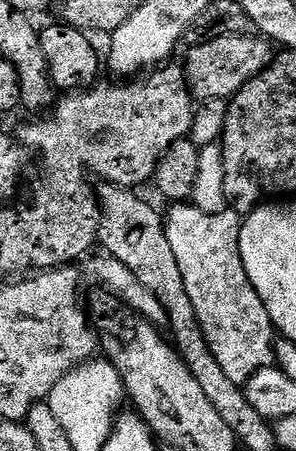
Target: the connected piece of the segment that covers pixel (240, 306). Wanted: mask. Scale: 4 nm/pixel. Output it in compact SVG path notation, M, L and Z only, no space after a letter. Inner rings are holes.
M175 204L170 209L171 211L165 214L169 245L173 247L173 256L177 256L177 265L181 267L181 280L185 280L185 292L189 292L189 300L193 302L193 312L197 314L205 344L209 346L213 360L221 364L229 380L246 384L261 368L275 365L277 331L241 260L240 215L230 208L222 210L220 214L210 214L201 212L190 204Z

